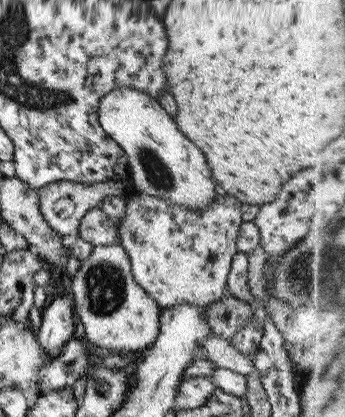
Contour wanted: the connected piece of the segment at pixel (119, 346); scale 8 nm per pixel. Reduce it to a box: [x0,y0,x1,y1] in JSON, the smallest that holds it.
[67,244,161,350]

